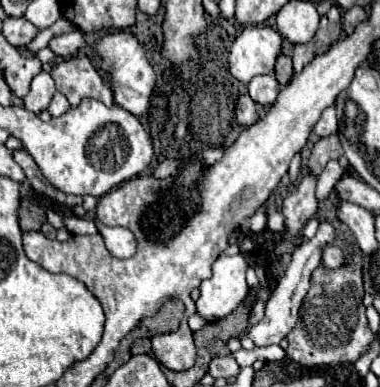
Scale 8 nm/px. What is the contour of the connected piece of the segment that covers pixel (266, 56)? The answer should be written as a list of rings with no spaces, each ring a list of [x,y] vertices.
[[[265,24],[245,26],[229,50],[231,76],[249,84],[253,76],[271,74],[281,52],[281,44],[283,36],[277,30]]]

